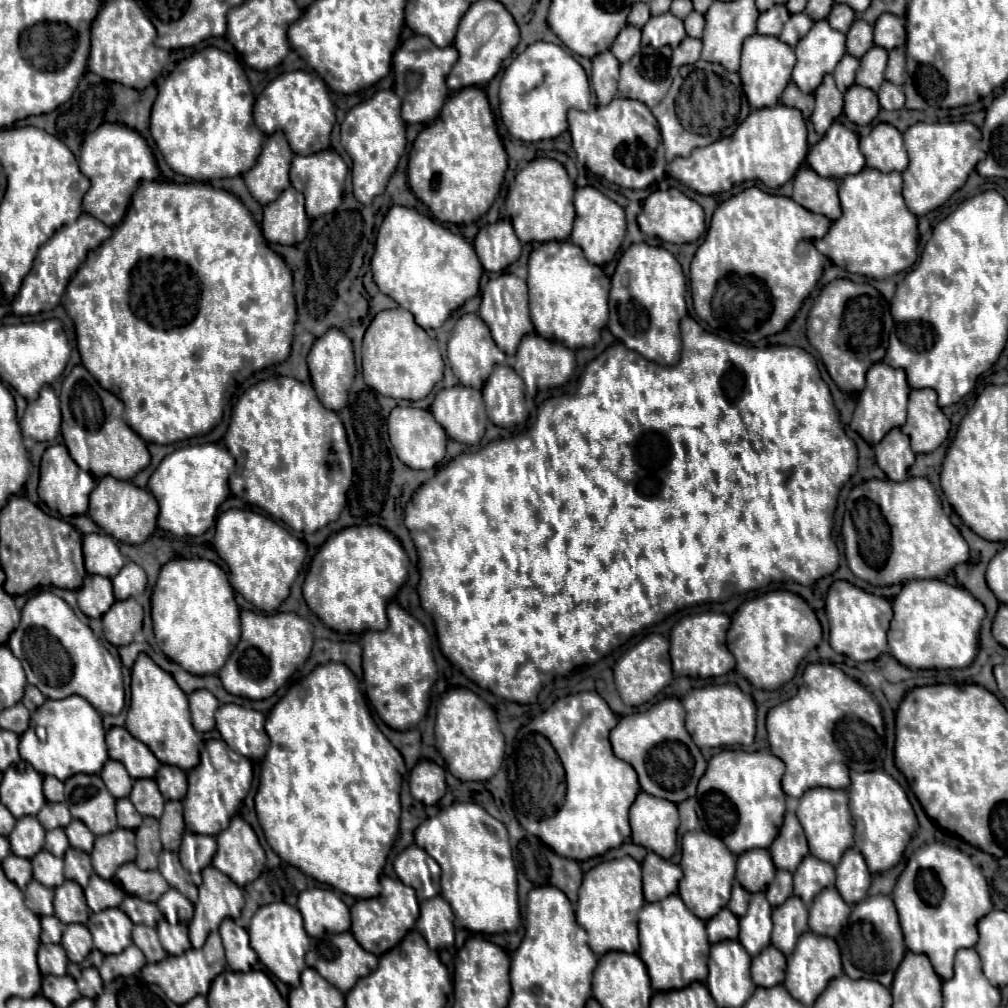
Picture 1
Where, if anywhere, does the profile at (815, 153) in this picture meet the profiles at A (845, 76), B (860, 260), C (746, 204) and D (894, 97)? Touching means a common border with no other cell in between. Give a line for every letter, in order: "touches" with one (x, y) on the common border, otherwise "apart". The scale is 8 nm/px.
A: apart
B: touches (852, 174)
C: apart
D: apart

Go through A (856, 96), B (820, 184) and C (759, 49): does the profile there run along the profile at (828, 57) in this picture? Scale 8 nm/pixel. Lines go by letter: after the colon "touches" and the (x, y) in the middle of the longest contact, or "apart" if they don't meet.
A: apart
B: apart
C: touches (794, 64)

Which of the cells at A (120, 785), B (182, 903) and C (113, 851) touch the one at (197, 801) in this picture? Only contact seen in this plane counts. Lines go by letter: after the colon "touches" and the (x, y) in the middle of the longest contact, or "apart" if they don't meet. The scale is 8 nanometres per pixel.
A: apart
B: apart
C: apart

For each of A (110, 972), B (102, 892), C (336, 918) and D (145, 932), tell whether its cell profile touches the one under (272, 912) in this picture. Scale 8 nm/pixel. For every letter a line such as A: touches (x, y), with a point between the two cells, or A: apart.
A: apart
B: apart
C: touches (302, 921)
D: apart

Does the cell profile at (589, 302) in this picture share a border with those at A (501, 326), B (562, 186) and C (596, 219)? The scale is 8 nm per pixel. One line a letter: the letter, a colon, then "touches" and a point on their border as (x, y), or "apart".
A: touches (529, 305)
B: touches (551, 240)
C: touches (584, 254)

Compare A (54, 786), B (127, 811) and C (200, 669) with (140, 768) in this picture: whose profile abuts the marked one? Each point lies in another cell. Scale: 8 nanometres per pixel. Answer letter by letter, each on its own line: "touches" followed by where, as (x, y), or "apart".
A: apart
B: apart
C: apart

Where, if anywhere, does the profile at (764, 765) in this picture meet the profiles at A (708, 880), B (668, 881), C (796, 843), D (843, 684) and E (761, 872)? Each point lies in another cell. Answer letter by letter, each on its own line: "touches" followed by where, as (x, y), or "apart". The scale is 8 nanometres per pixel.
A: touches (721, 842)
B: apart
C: touches (779, 829)
D: touches (783, 773)
E: touches (752, 848)

